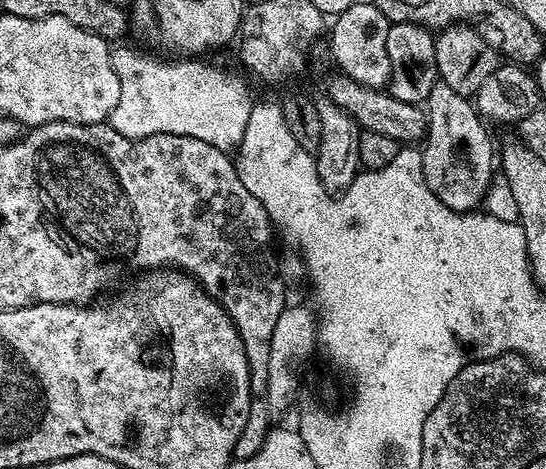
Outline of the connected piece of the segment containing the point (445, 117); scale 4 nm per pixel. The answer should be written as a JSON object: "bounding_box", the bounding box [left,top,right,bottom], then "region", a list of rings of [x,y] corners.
{"bounding_box":[422,81,496,211],"region":[[[441,81],[433,85],[425,104],[425,142],[422,144],[423,176],[429,189],[454,211],[475,211],[491,183],[496,148],[491,148],[488,124],[468,96],[456,93]]]}

